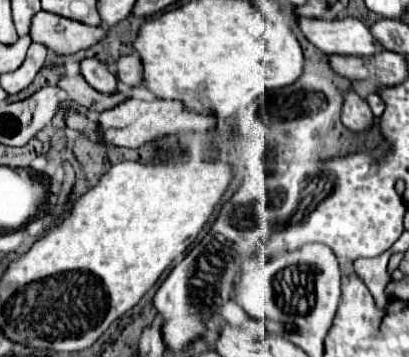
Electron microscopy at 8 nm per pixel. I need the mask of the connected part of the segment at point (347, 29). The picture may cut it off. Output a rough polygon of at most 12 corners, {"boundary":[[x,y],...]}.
{"boundary":[[354,17],[298,19],[302,35],[328,55],[384,51]]}

